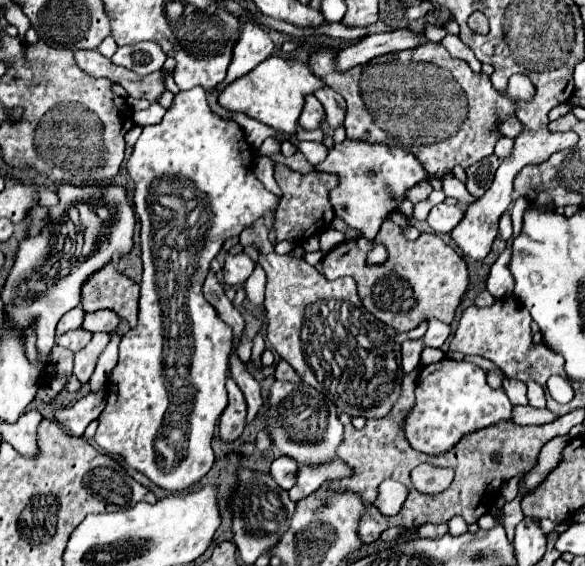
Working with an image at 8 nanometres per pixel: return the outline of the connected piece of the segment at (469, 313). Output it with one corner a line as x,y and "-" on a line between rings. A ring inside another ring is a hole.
514,295
496,299
492,307
468,307
458,323
458,331
454,339
450,341
448,355
454,351
462,351
466,355
482,355
490,361
494,361
506,377
520,379
524,383
536,381
546,391
546,381
550,375
566,377
562,371
562,357
554,355
546,345
534,345
532,343
532,331
530,331
530,313
516,301

